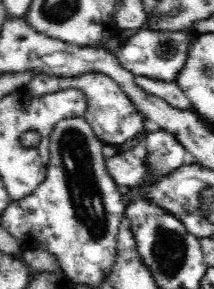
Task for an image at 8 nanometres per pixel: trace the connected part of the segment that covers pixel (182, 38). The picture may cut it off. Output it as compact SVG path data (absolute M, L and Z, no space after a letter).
M142 27L134 35L128 37L126 41L123 41L114 54L116 54L120 66L136 77L142 76L172 82L184 68L188 47L198 34L198 32L192 31L156 31Z

